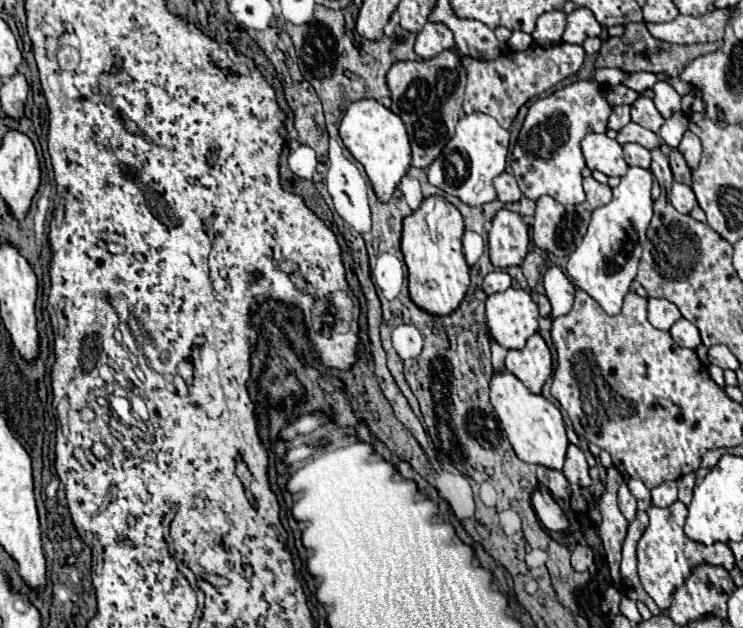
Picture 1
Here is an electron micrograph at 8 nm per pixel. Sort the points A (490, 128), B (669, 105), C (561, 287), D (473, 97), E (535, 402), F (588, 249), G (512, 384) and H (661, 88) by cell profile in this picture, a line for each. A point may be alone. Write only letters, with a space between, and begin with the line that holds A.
A
B H
C
D
E G
F

